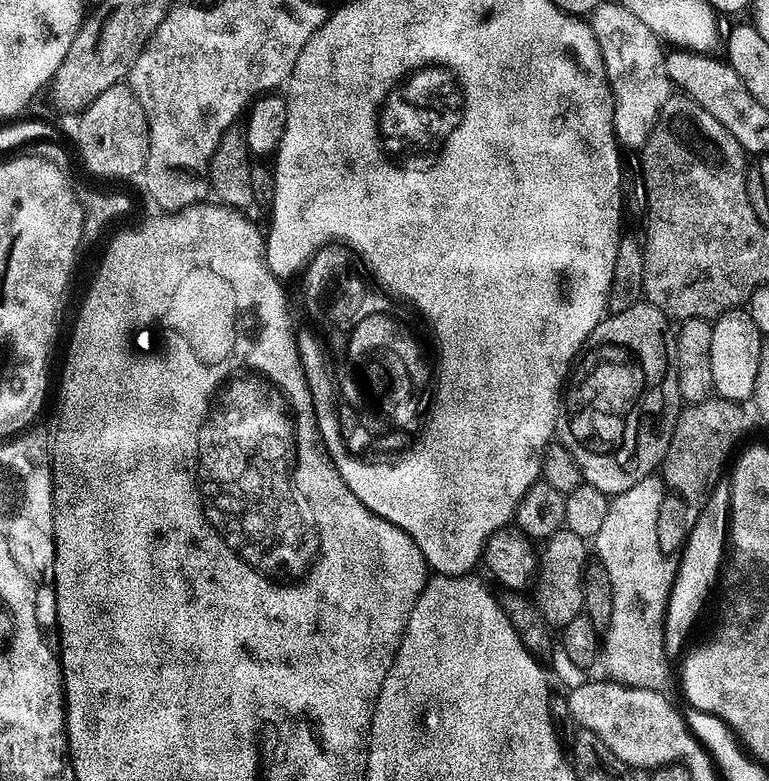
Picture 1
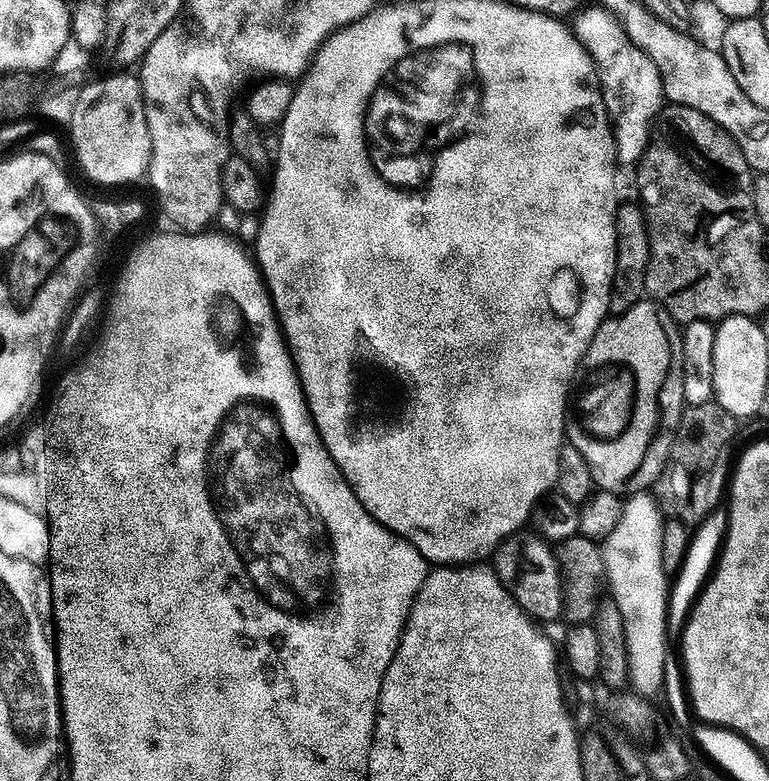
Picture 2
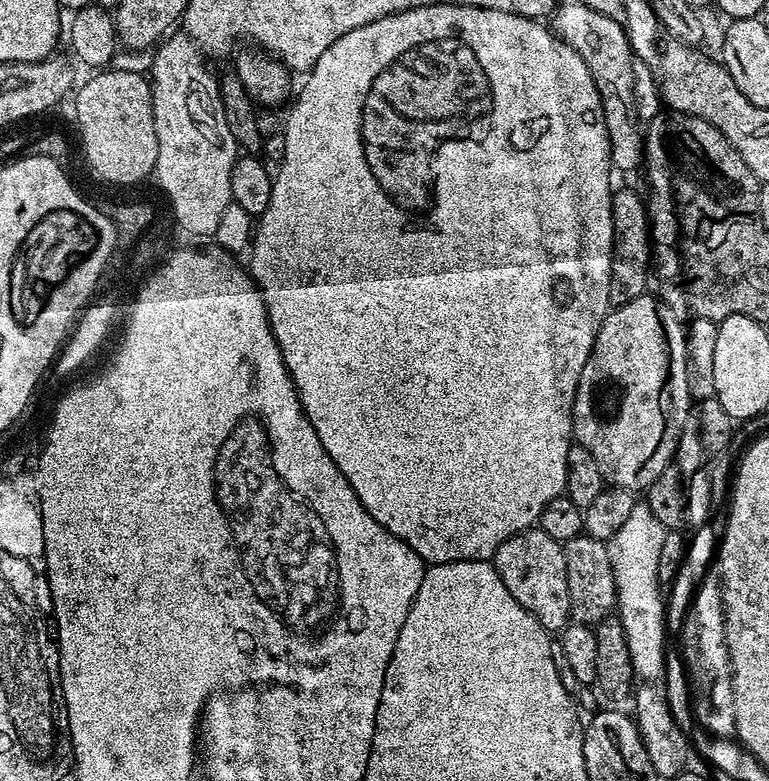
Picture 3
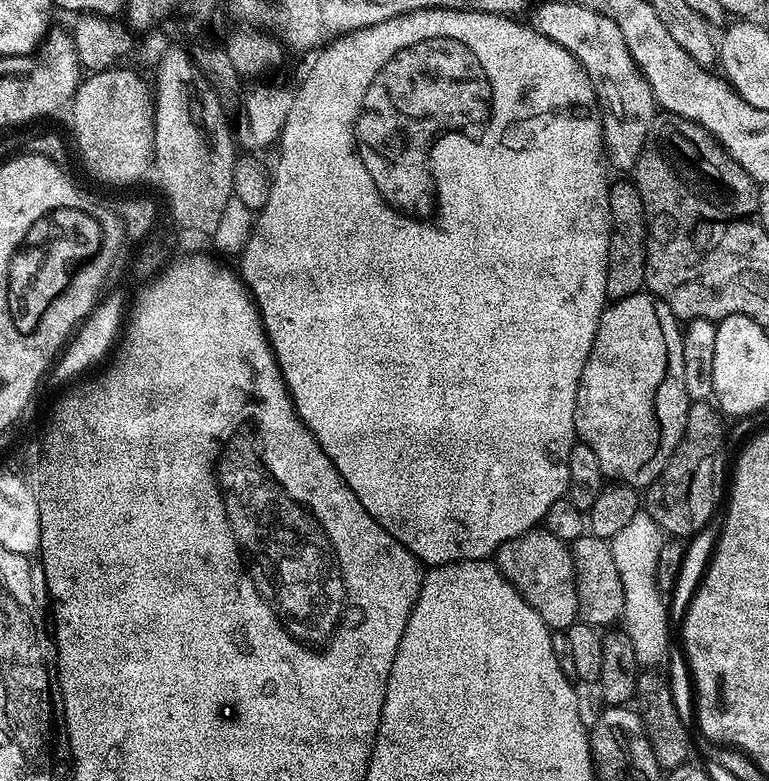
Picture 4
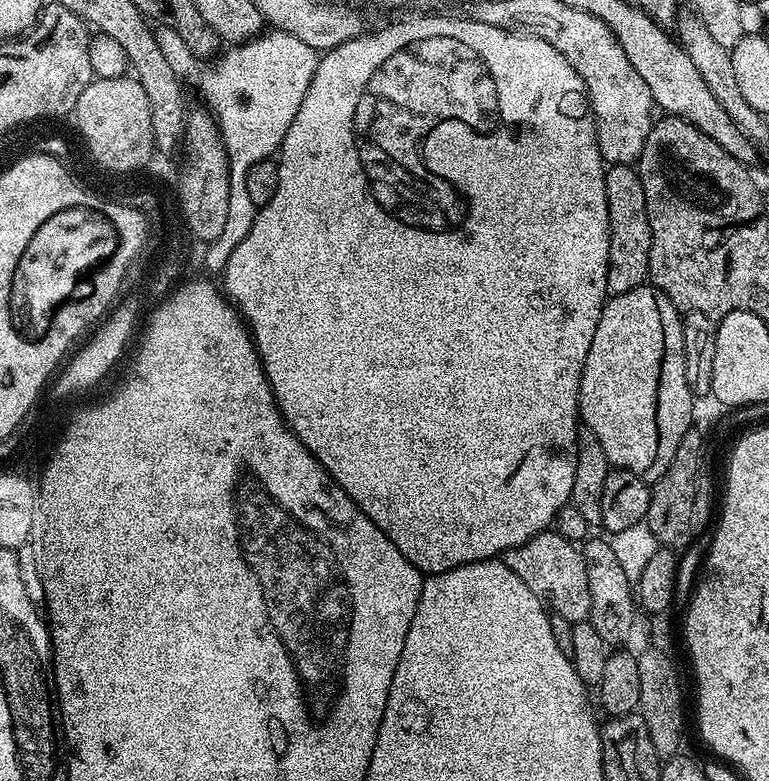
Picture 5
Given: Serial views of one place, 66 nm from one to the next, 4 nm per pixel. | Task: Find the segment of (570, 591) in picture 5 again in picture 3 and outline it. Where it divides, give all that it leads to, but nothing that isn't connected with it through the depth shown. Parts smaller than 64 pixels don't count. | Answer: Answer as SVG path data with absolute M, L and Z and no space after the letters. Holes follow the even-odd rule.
M533 526L499 544L490 563L502 578L506 590L514 594L518 603L540 621L544 629L556 634L568 627L572 614L572 595L561 541L550 538L550 534L546 534L539 526Z

